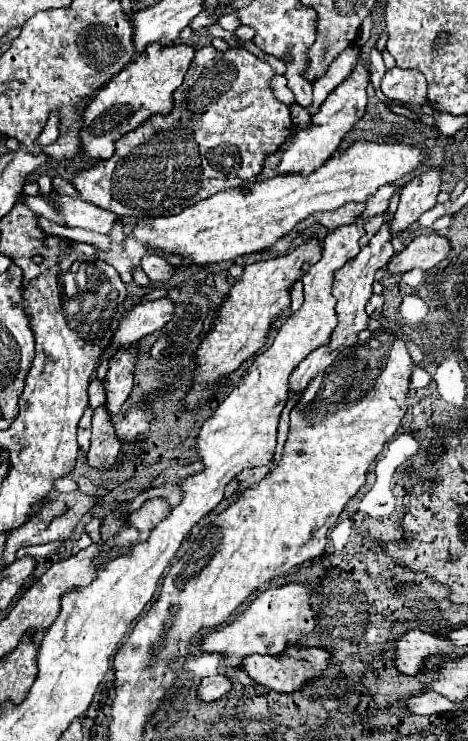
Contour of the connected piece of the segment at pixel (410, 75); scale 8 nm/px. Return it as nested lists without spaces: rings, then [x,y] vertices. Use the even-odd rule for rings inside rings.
[[[400,67],[388,69],[380,89],[388,99],[394,99],[394,101],[418,103],[418,105],[428,103],[426,77],[416,69],[400,69]]]

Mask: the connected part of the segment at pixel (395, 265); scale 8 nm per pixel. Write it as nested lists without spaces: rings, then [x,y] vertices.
[[[438,233],[416,237],[400,255],[388,263],[390,273],[406,273],[412,269],[428,271],[450,253],[450,243]]]

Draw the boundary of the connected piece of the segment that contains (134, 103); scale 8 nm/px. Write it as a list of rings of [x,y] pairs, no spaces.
[[[148,45],[144,57],[136,57],[86,107],[84,127],[80,129],[82,151],[92,159],[112,157],[114,143],[120,137],[144,125],[152,115],[166,115],[172,109],[172,93],[182,85],[194,53],[192,45]]]

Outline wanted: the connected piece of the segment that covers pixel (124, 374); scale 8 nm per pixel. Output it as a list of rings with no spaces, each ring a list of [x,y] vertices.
[[[128,347],[118,351],[110,361],[108,361],[108,375],[104,379],[104,391],[106,391],[106,411],[110,417],[116,417],[120,413],[122,403],[128,399],[132,391],[132,371],[136,367],[136,347]]]

